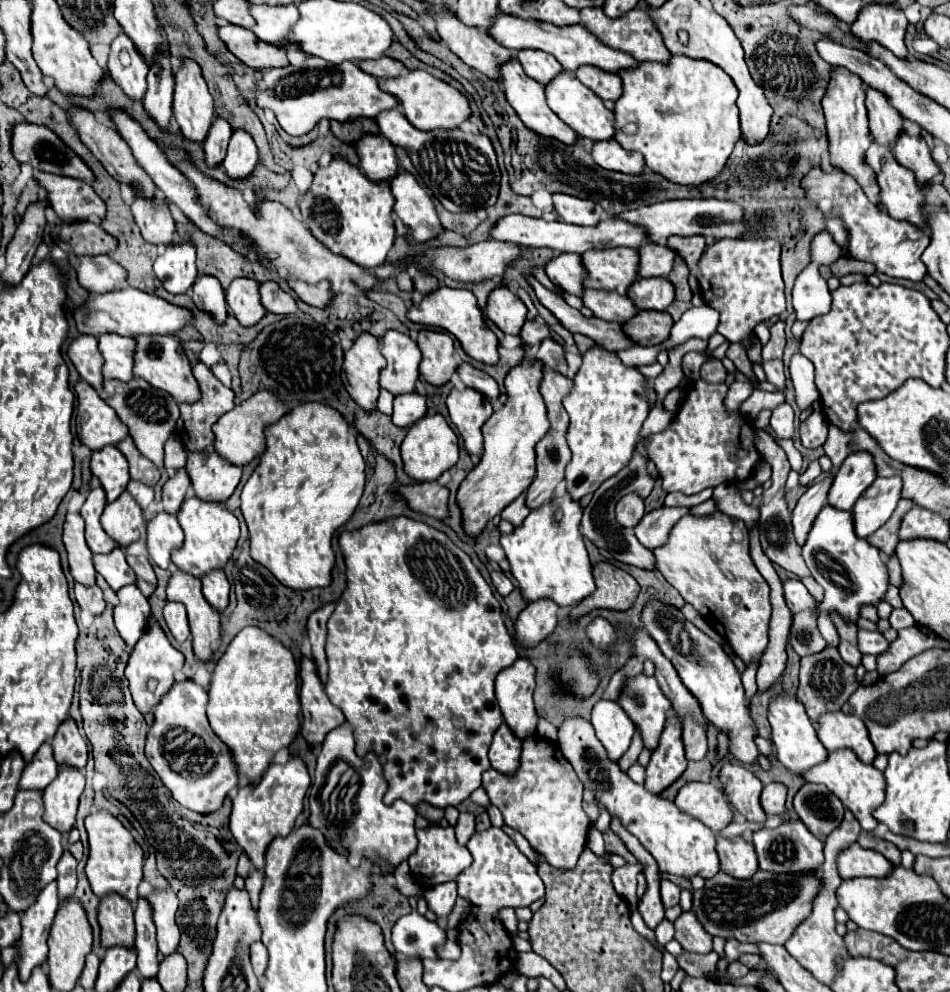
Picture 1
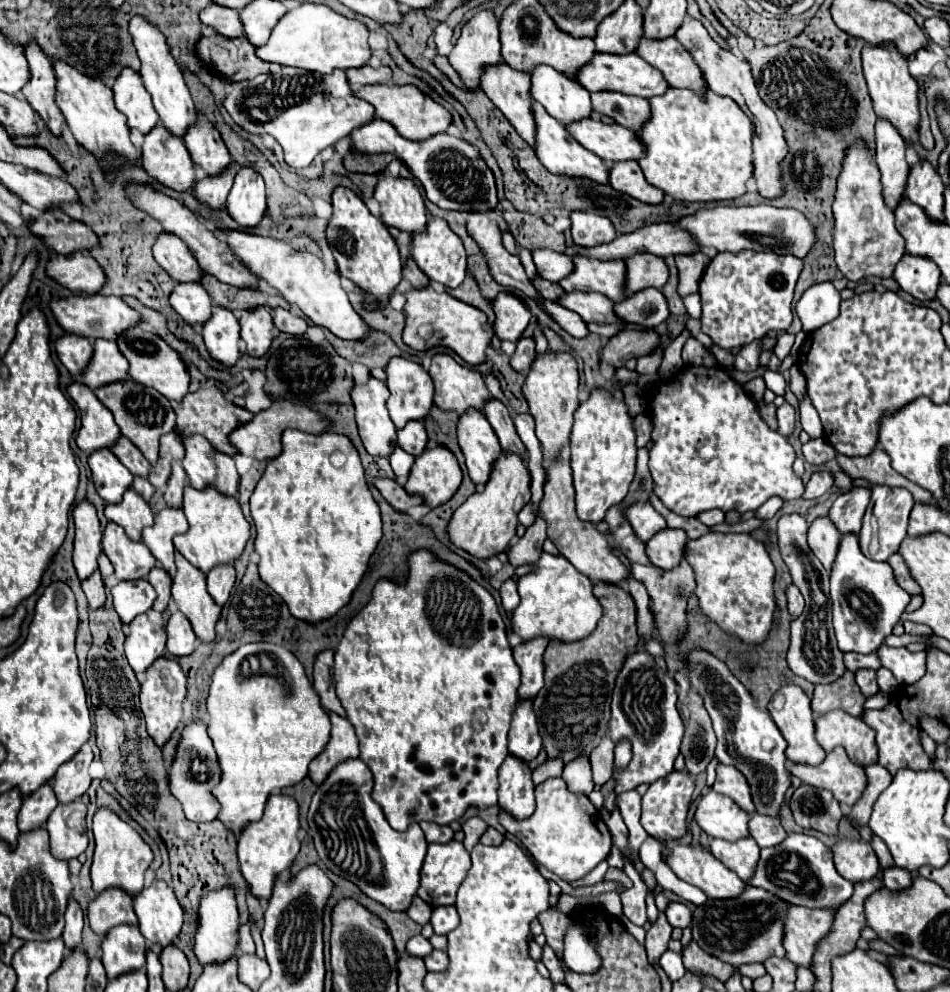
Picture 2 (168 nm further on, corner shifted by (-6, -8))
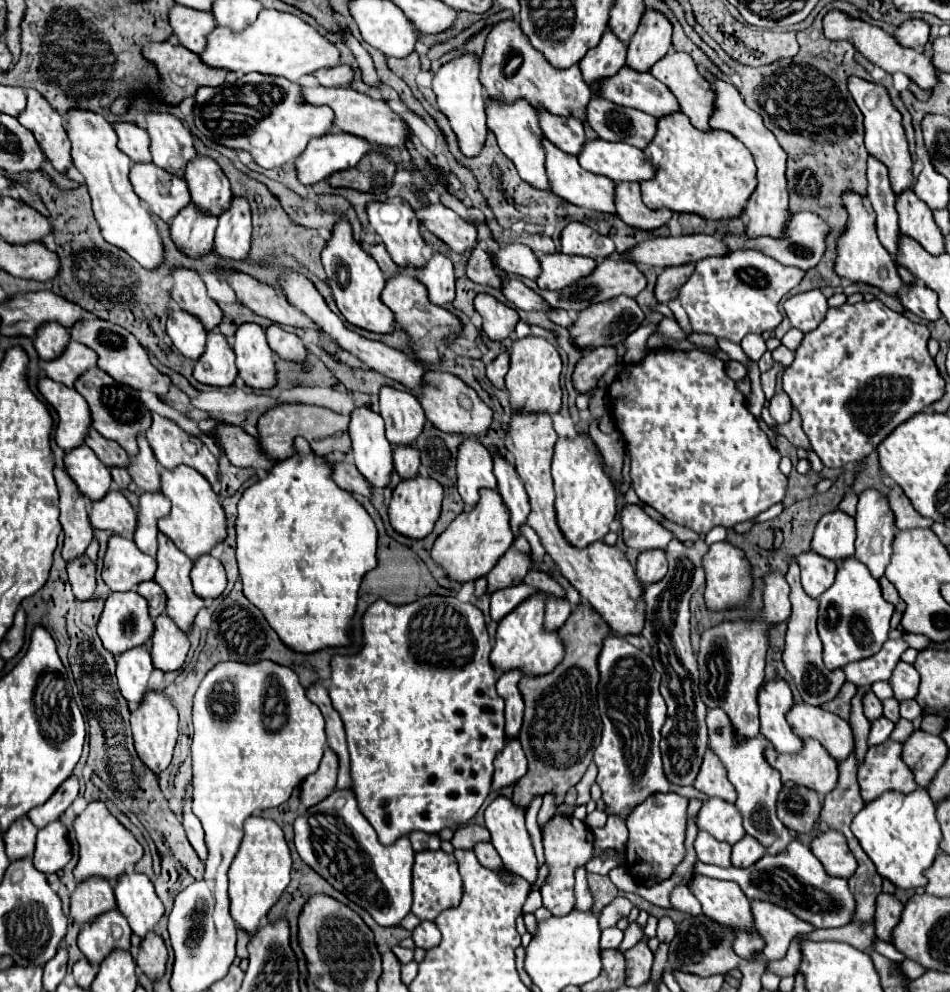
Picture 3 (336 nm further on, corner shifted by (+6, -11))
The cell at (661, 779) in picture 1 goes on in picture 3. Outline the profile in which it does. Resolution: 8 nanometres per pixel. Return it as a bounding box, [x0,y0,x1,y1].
[625,793,687,881]

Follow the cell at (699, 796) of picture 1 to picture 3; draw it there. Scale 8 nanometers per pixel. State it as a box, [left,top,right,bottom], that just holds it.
[697,797,745,845]

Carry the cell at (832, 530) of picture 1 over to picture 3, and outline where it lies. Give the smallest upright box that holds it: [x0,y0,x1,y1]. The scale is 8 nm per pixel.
[819,557,893,669]

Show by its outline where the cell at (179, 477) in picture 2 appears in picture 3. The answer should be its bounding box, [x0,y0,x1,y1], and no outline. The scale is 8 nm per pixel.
[127,435,161,493]

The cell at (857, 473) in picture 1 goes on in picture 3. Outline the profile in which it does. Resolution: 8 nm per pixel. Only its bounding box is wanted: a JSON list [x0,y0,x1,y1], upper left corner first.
[811,509,855,561]

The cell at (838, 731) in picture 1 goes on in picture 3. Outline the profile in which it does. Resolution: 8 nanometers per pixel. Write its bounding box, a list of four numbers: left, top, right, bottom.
[787,703,853,761]

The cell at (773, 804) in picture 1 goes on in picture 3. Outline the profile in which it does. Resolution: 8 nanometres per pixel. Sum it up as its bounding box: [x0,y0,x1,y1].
[731,835,765,867]

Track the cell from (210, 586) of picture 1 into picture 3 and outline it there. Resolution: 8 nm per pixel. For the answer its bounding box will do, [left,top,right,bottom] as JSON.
[191,555,227,601]

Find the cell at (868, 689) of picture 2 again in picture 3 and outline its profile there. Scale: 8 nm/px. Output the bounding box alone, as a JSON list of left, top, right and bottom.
[863,691,883,721]

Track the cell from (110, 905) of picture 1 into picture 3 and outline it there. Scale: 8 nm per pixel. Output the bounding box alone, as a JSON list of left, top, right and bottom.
[71,877,117,925]

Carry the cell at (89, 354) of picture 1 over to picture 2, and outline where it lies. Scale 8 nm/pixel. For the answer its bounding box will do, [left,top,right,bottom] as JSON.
[55,334,93,378]

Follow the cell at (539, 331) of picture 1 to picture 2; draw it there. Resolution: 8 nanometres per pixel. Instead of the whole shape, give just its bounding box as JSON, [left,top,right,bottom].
[511,338,537,372]

